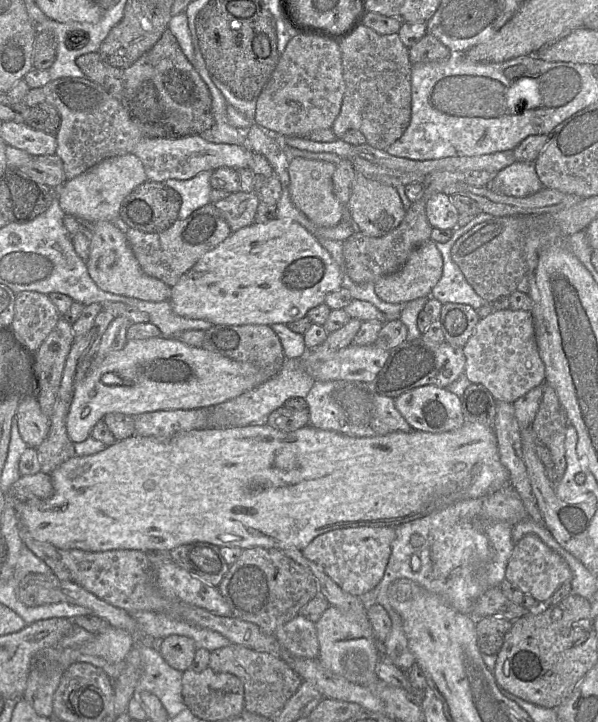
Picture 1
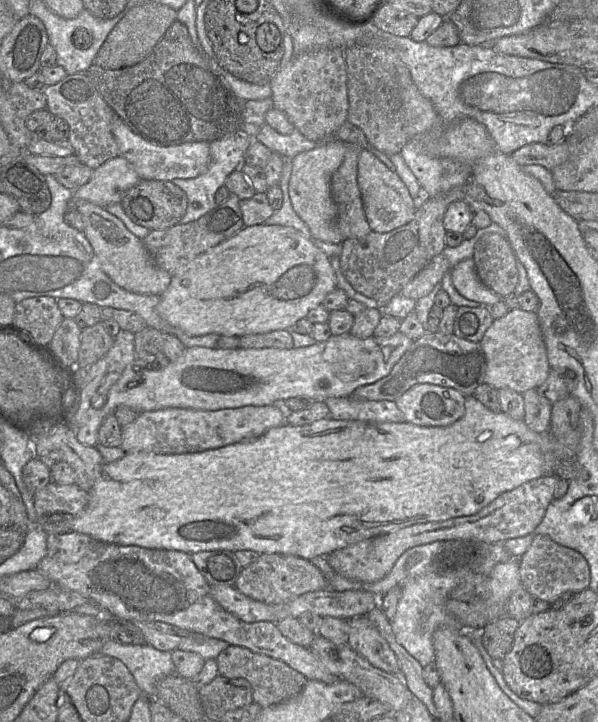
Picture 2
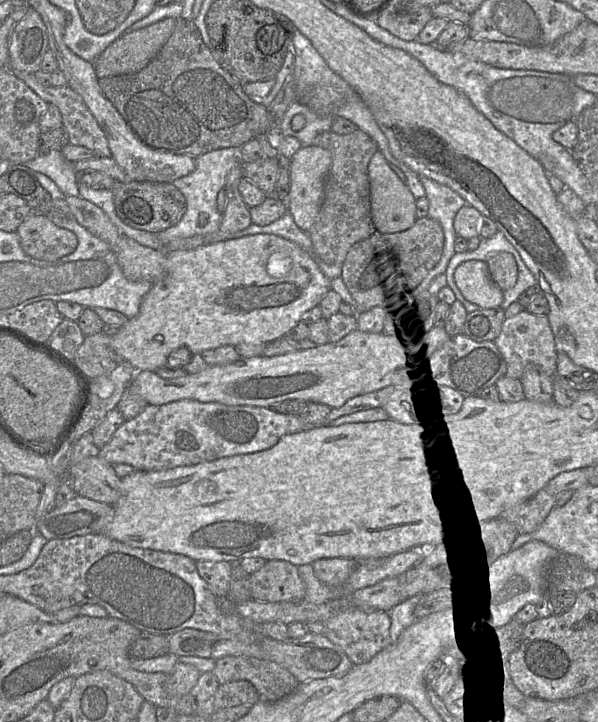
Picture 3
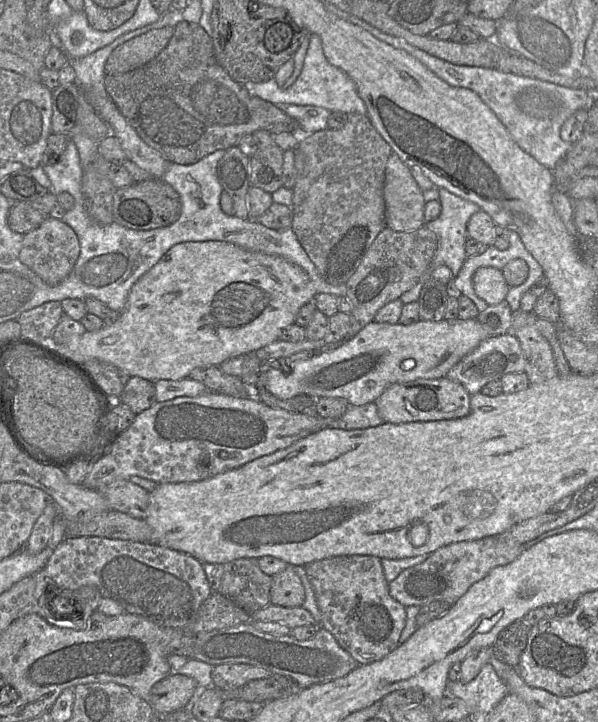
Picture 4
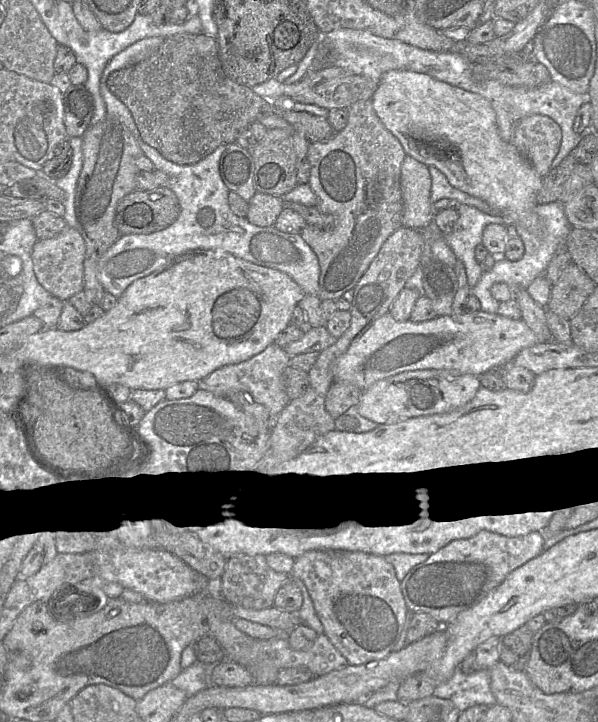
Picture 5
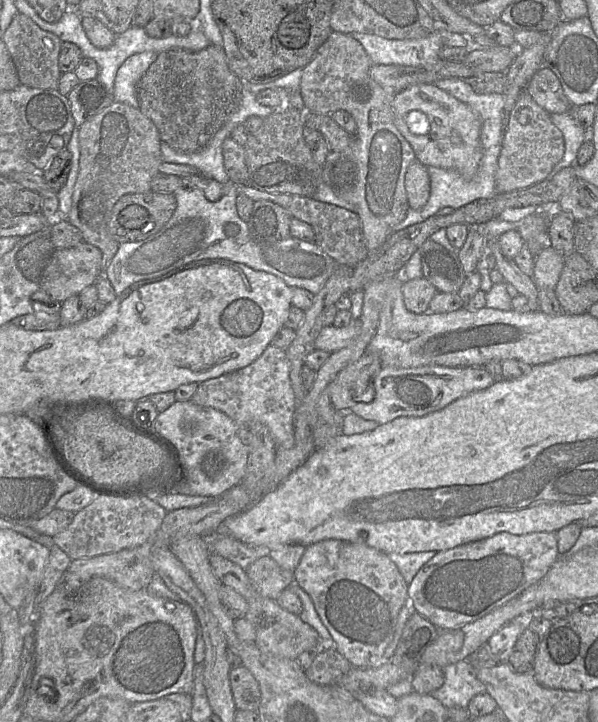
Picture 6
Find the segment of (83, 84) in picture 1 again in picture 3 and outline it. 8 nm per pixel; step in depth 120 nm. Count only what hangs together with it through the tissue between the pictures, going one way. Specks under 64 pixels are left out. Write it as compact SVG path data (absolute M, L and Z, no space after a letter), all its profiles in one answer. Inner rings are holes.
M12 72L44 101L59 108L69 143L93 150L99 157L111 156L108 140L96 118L88 109L83 98L69 85L44 86L32 73Z

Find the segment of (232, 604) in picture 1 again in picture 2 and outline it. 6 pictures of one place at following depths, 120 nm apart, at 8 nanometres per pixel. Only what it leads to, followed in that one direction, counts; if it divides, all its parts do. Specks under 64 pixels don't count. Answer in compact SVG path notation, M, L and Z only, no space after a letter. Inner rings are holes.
M264 553L241 569L233 587L252 600L275 605L309 592L324 590L328 588L328 582L321 571L307 559L280 553Z

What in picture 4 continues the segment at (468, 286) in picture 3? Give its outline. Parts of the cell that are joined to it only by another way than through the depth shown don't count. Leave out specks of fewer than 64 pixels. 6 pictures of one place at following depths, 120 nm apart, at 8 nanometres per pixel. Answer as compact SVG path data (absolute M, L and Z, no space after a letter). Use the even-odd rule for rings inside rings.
M479 267L473 274L472 282L477 296L488 305L501 303L510 288L502 271L494 267Z

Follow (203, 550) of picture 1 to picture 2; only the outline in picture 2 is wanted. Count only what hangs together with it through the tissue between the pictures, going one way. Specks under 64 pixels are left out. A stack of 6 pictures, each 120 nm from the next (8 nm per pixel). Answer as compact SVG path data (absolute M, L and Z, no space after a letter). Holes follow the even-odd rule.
M228 550L200 551L190 556L209 586L234 586L242 569L234 552Z

